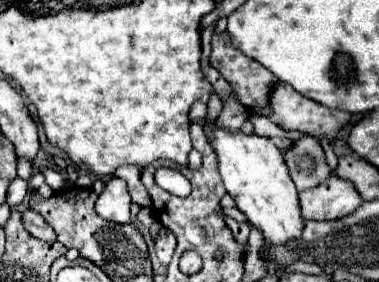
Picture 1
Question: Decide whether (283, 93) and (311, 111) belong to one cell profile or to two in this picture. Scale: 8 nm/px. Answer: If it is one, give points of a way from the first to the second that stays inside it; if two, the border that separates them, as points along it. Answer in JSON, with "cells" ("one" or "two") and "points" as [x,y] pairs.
{"cells":"one","points":[[299,116]]}

